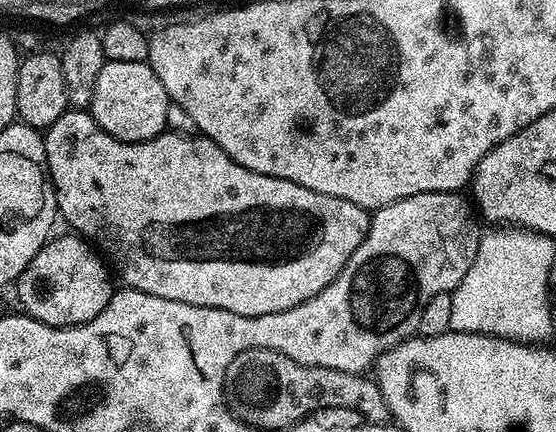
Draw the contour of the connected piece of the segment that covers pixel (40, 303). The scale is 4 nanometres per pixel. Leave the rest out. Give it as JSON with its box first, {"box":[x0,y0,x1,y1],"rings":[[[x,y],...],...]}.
{"box":[16,234,112,327],"rings":[[[69,234],[46,242],[16,281],[21,310],[49,327],[78,327],[92,321],[108,305],[112,294],[111,272],[103,256],[87,240]]]}

